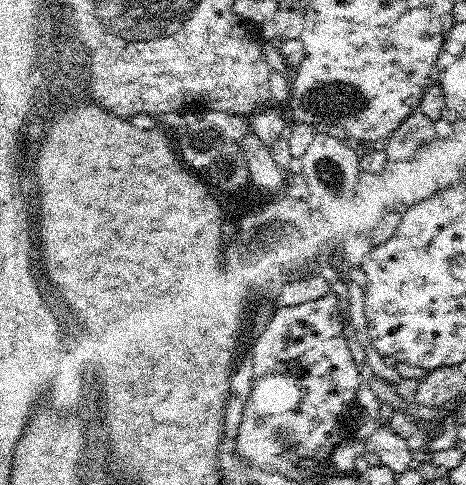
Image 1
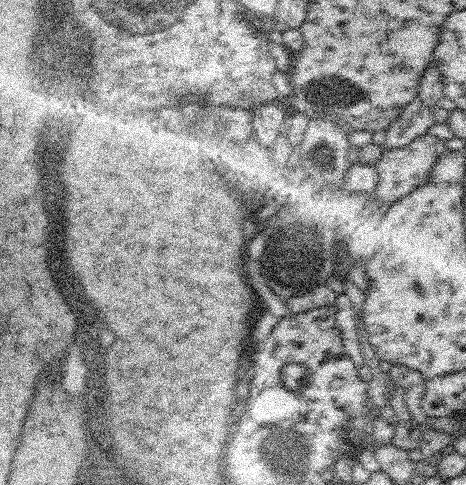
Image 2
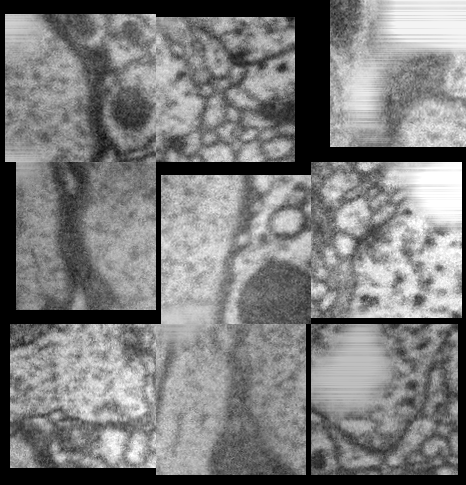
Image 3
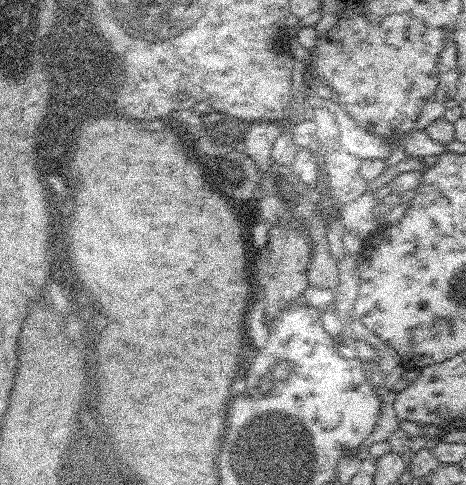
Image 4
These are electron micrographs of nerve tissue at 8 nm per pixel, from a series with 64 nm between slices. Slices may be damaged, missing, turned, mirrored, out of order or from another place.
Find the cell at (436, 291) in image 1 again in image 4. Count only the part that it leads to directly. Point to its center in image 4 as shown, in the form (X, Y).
(438, 283)

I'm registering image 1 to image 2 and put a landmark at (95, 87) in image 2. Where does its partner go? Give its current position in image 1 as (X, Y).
(98, 94)

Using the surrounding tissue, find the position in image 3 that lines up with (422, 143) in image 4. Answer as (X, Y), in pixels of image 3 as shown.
(413, 456)

